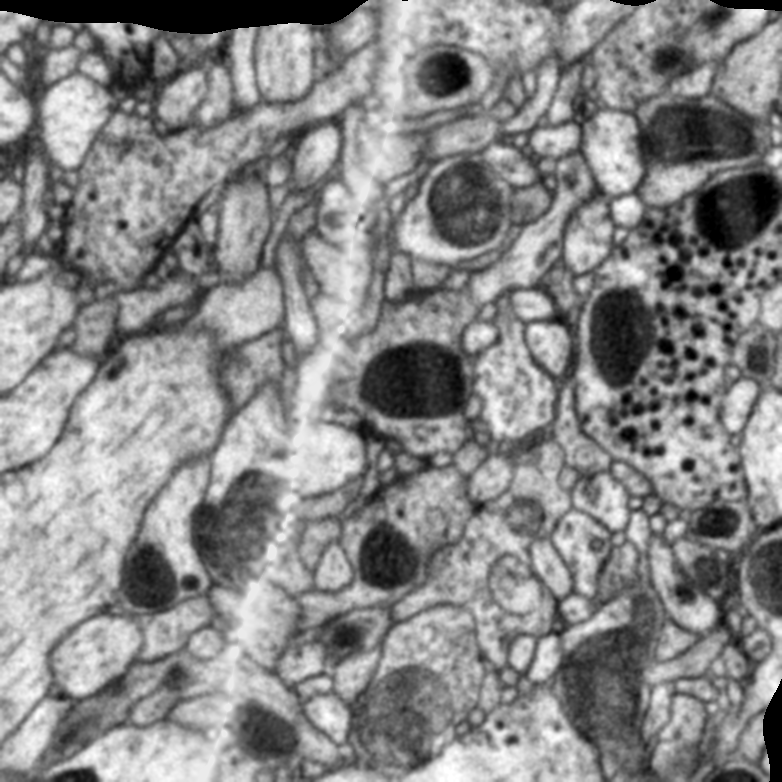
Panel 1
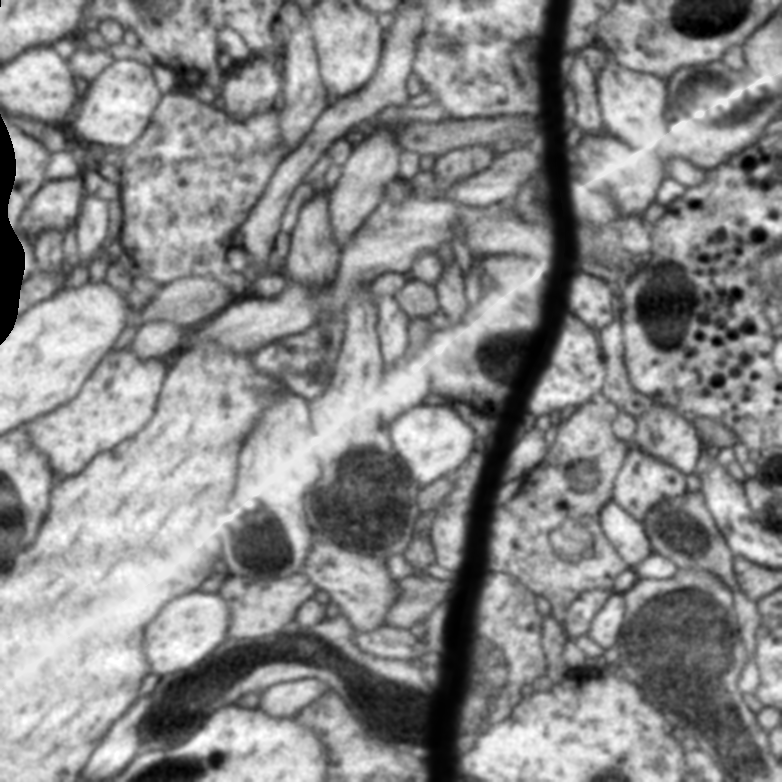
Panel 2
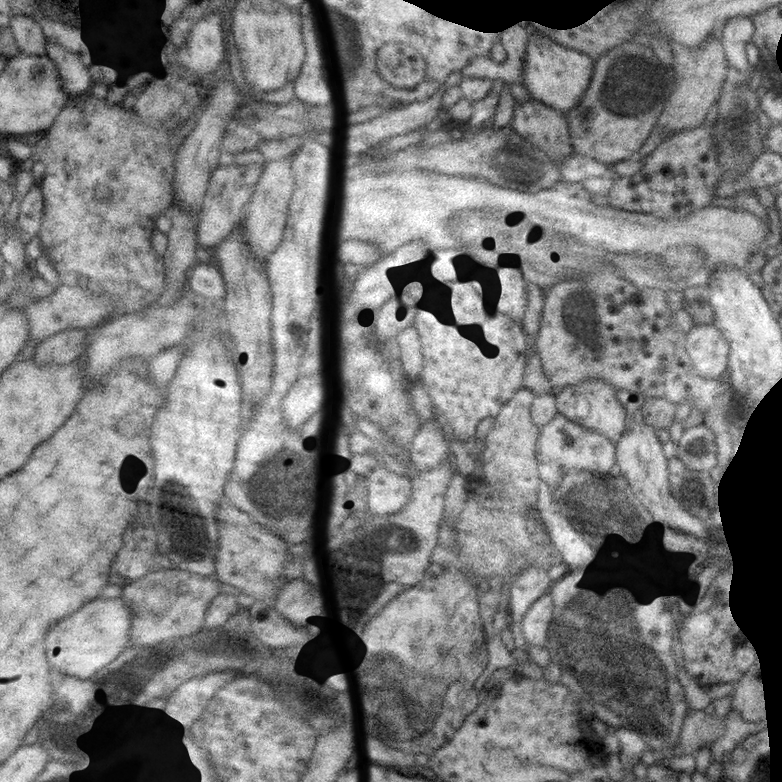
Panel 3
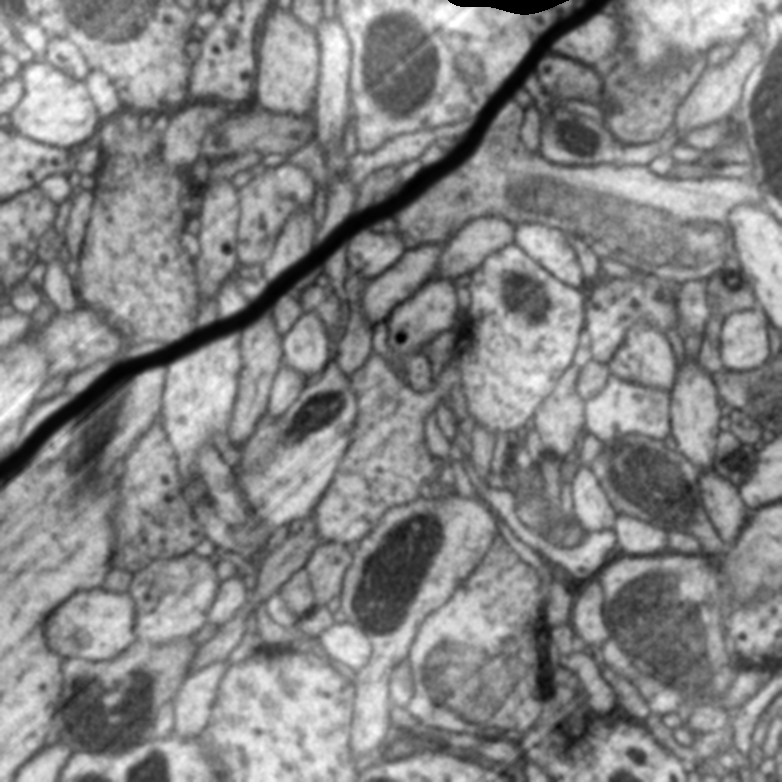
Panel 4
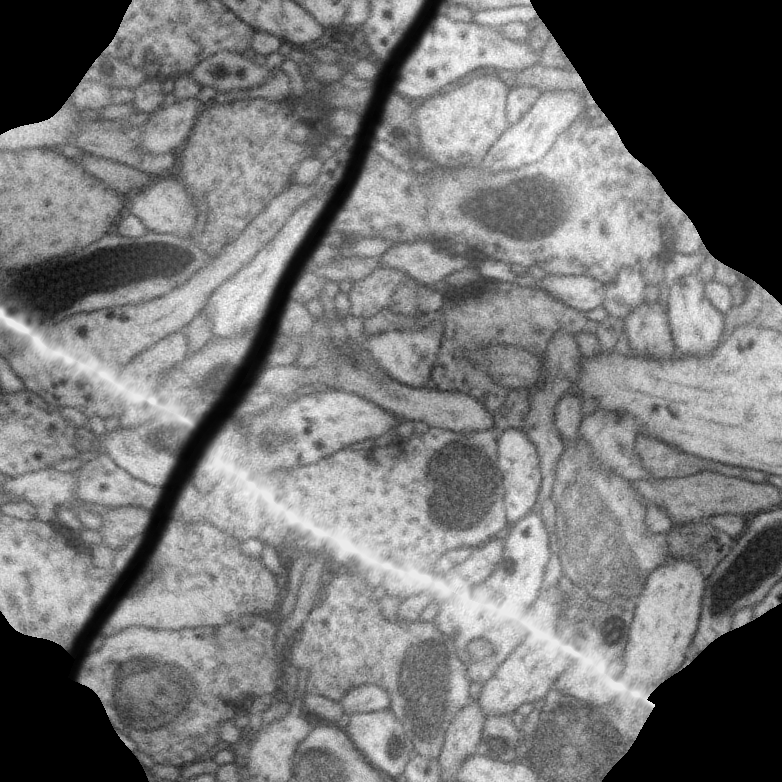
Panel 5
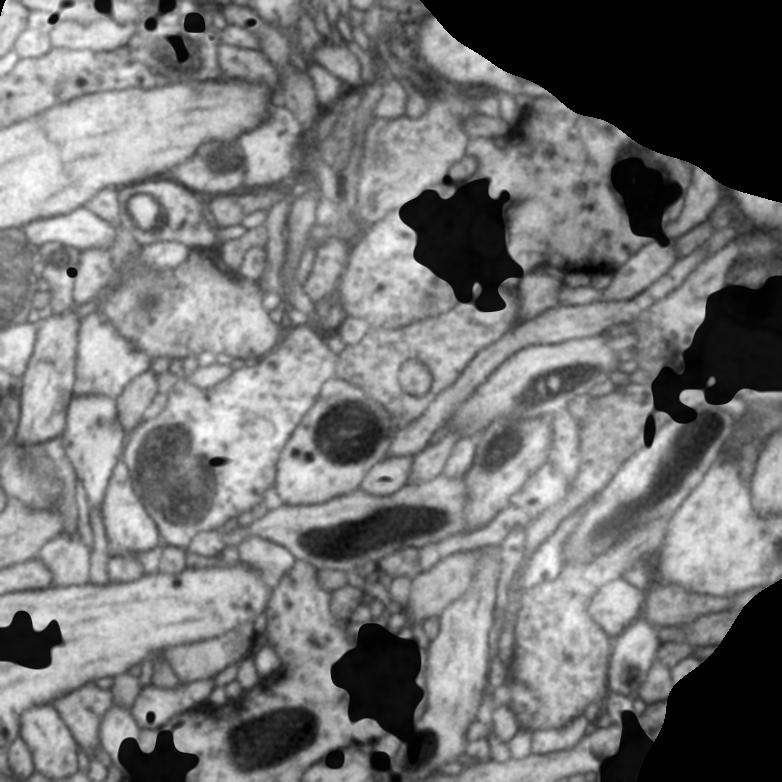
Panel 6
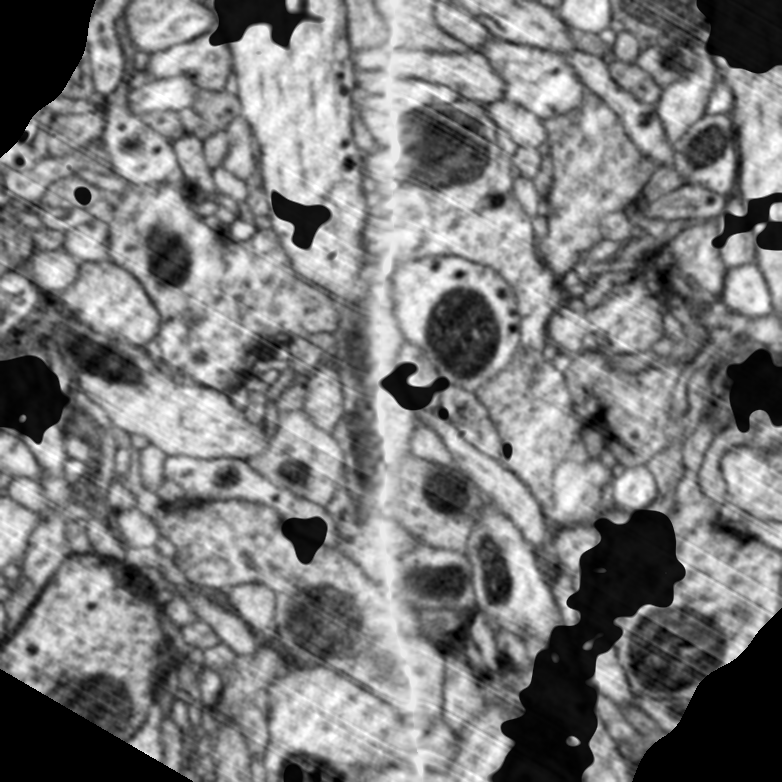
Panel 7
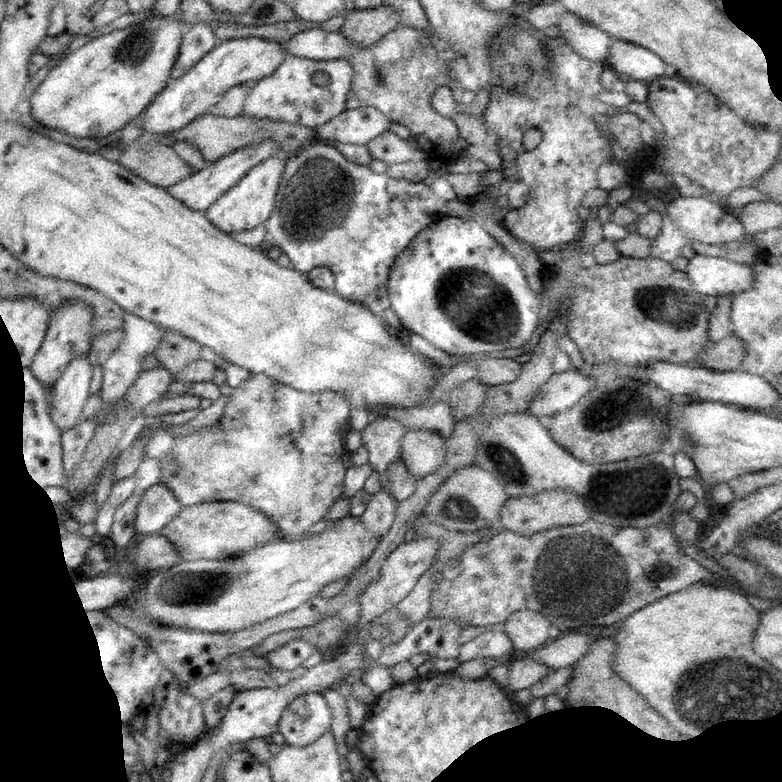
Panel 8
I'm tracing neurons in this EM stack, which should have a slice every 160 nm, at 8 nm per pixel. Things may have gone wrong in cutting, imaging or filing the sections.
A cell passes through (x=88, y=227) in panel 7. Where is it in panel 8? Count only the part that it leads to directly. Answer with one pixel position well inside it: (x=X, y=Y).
(x=157, y=503)

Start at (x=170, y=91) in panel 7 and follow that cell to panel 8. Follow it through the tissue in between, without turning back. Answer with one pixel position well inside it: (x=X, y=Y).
(x=73, y=387)

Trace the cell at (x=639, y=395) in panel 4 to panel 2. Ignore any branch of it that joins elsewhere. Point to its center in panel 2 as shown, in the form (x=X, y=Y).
(x=644, y=482)

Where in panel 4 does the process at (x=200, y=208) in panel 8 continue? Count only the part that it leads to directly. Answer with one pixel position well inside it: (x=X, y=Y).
(x=647, y=359)

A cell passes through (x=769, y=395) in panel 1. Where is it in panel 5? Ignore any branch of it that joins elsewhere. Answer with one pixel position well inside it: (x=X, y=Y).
(x=666, y=611)

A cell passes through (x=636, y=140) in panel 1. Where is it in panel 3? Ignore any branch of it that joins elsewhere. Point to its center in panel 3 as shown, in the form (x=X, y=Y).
(x=558, y=77)

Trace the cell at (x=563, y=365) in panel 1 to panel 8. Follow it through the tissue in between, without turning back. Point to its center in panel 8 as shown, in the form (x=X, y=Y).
(x=248, y=205)

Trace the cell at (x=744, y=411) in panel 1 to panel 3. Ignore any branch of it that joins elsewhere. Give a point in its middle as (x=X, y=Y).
(x=708, y=350)

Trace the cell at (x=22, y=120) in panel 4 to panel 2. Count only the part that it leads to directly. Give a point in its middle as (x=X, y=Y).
(x=118, y=108)

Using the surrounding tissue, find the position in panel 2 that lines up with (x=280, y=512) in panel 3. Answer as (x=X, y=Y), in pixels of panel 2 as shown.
(x=357, y=521)

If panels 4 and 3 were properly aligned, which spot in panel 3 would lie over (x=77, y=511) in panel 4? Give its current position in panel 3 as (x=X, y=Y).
(x=56, y=531)

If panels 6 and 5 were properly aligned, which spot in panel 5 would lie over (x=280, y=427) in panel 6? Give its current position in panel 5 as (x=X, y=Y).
(x=333, y=477)

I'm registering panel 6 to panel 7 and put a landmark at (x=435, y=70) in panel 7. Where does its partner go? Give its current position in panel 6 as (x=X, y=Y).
(x=99, y=488)

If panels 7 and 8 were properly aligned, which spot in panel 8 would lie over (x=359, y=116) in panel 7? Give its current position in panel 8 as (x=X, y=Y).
(x=219, y=224)

